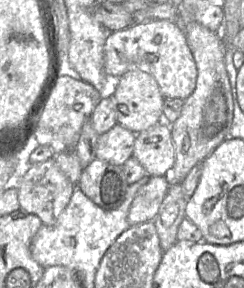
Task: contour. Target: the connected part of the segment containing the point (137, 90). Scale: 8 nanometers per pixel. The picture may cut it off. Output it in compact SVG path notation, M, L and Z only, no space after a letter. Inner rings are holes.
M140 69L123 74L113 94L117 123L134 133L163 120L163 102L154 77Z

